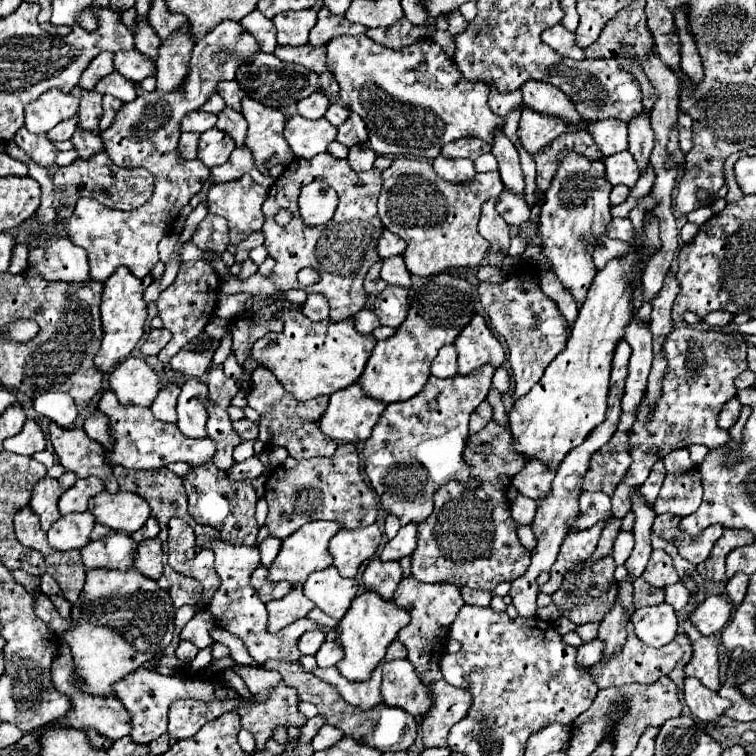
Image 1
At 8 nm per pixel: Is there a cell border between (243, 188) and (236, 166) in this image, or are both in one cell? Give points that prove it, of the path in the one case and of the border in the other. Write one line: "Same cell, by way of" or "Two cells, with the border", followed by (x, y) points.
Two cells, with the border (212, 186), (220, 183), (236, 182), (248, 174), (256, 183), (269, 188)

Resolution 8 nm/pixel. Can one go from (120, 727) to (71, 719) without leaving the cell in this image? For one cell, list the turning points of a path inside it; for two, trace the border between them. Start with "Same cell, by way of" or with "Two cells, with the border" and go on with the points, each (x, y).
Same cell, by way of (96, 719)

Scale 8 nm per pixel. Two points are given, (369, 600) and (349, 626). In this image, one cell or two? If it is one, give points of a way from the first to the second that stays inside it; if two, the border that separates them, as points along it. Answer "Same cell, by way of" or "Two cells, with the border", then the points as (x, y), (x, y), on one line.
Same cell, by way of (369, 618)

